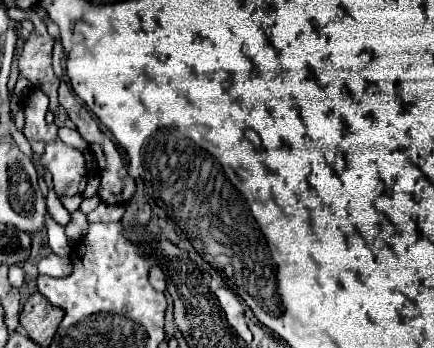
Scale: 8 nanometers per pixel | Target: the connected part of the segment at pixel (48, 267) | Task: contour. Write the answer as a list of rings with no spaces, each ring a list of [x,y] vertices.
[[[47,255],[39,261],[39,273],[49,275],[49,277],[67,277],[71,275],[71,259],[69,257],[59,257],[59,255]]]

